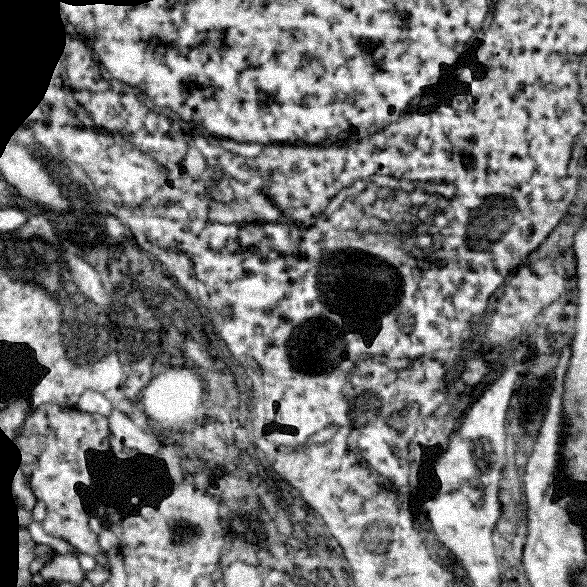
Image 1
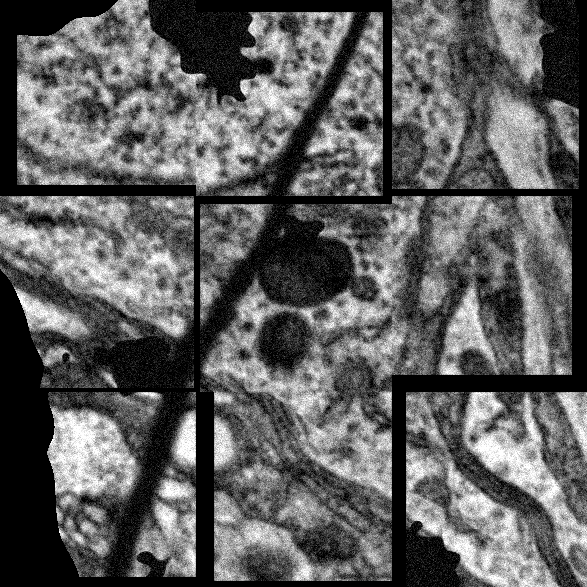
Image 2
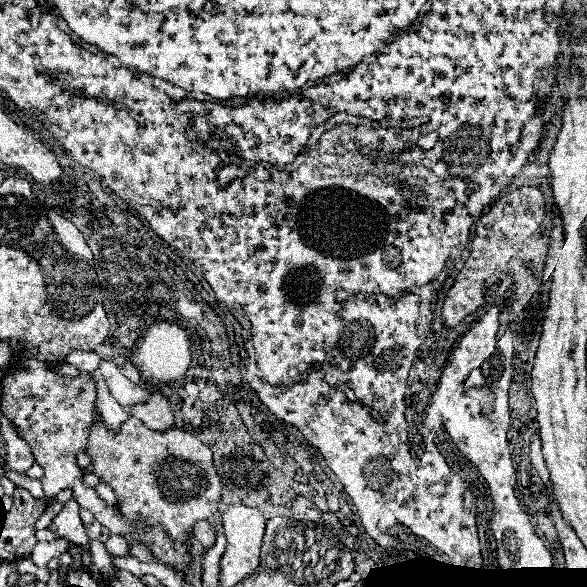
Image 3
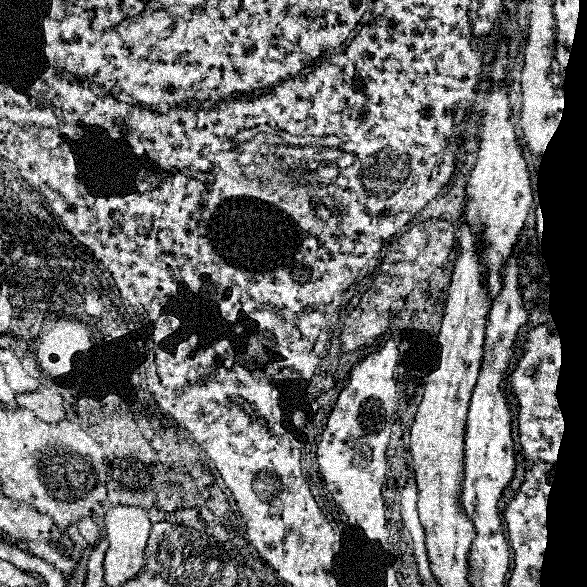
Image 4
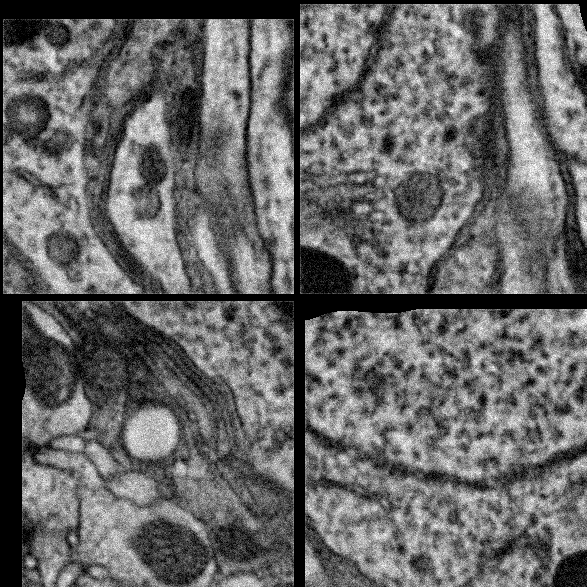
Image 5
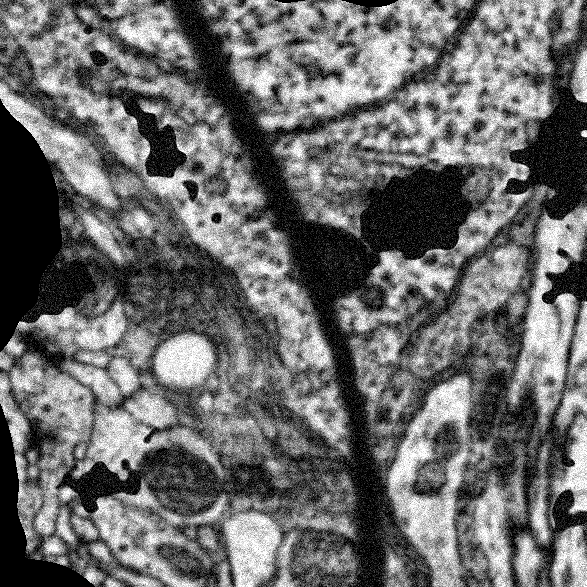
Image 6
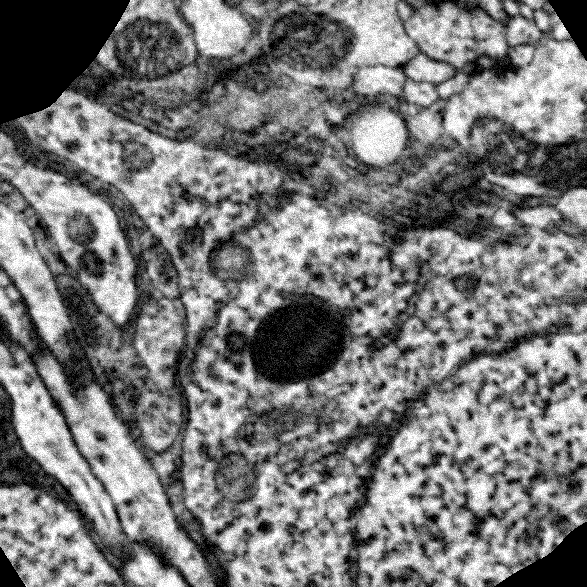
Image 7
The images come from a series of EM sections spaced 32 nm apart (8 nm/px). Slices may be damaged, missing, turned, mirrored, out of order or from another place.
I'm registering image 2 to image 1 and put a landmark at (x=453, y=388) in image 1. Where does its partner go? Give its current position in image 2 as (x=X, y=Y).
(x=419, y=314)

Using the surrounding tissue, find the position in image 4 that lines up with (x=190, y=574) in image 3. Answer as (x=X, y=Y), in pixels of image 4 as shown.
(x=70, y=571)

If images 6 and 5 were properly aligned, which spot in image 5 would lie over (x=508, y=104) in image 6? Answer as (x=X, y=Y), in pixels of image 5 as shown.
(x=440, y=109)

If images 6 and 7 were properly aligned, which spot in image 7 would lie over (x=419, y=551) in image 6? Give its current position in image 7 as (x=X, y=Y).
(x=43, y=171)

